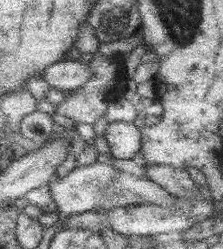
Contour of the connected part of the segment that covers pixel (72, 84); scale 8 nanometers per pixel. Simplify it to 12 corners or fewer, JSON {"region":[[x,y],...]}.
{"region":[[78,60],[57,62],[44,72],[51,87],[81,88],[93,71]]}

